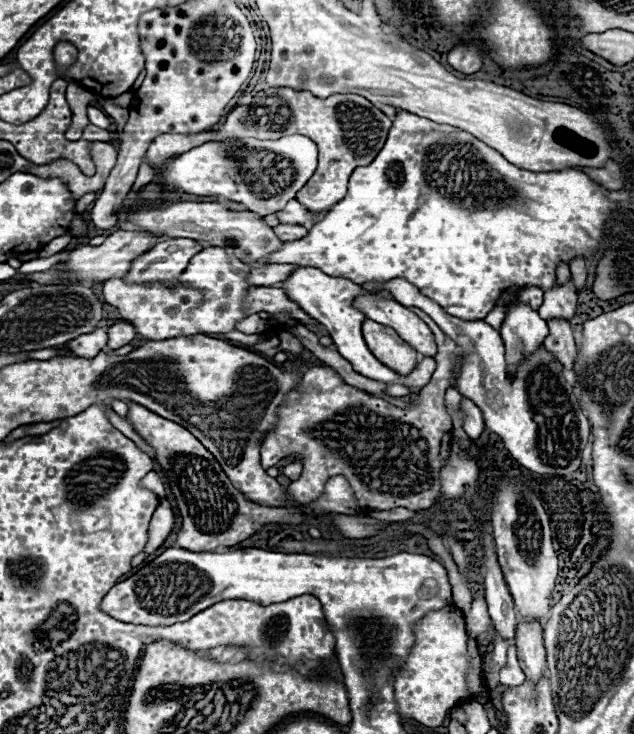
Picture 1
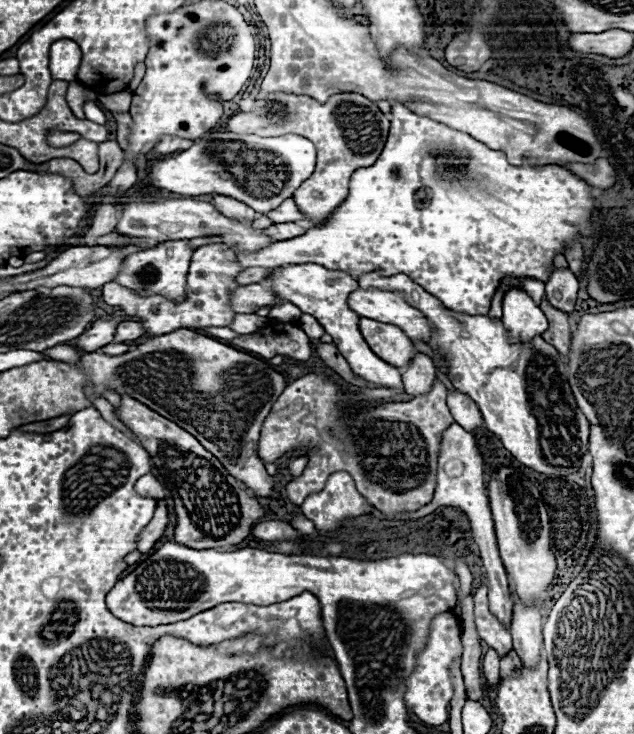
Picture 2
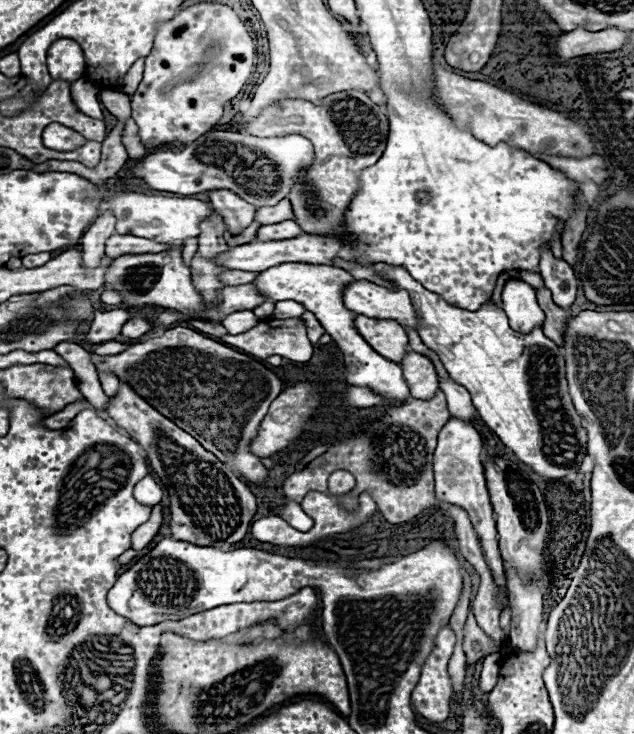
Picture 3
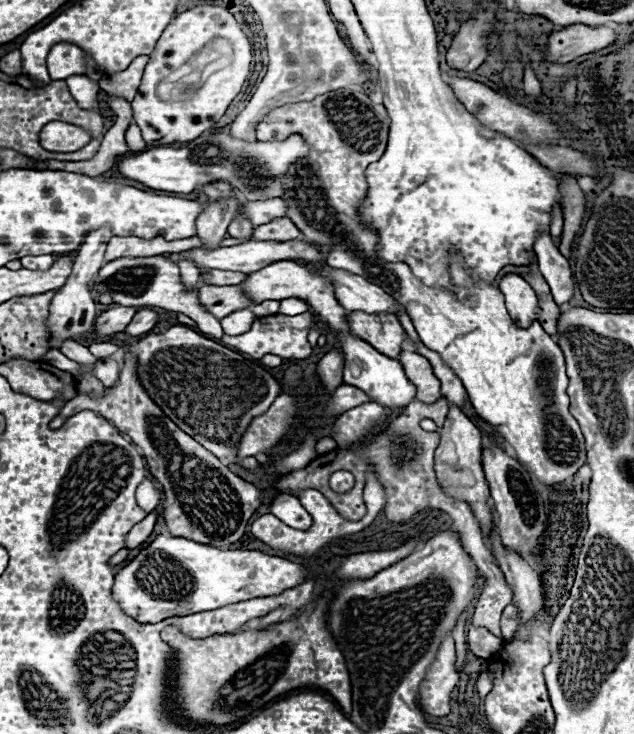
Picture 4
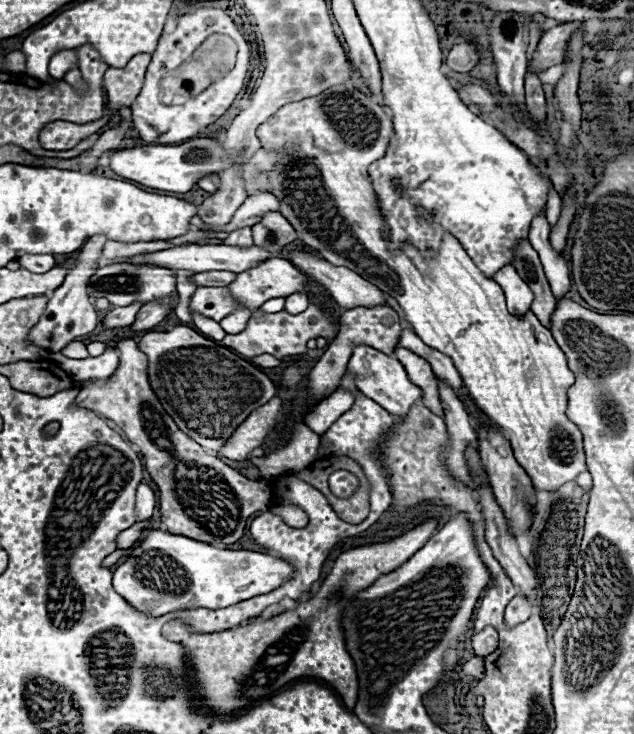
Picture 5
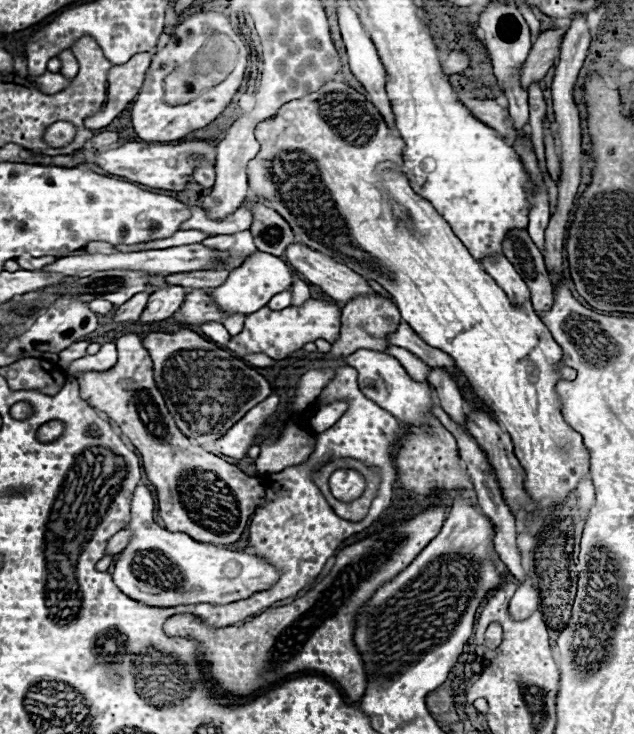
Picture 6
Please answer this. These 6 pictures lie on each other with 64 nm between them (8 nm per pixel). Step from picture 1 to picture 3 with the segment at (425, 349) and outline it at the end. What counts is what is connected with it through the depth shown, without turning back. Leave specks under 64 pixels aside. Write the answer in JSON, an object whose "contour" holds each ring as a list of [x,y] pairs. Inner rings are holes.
{"contour":[[[354,280],[352,284],[346,284],[342,298],[344,306],[354,314],[364,314],[368,318],[392,318],[402,326],[418,326],[408,292],[390,292],[372,282]]]}

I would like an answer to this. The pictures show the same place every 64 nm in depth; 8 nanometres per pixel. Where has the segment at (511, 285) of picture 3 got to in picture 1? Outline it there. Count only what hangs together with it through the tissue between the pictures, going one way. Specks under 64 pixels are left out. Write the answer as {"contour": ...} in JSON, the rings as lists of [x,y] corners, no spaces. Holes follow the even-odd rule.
{"contour":[[[512,300],[506,306],[506,318],[500,332],[508,350],[508,372],[514,374],[518,362],[532,354],[548,336],[548,324],[540,318],[538,310],[530,308],[530,304]]]}

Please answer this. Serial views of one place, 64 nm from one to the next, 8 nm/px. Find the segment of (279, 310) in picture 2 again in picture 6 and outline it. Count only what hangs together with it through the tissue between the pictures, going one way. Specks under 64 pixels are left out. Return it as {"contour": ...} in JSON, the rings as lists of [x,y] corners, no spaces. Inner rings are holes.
{"contour":[[[294,272],[294,284],[292,284],[292,306],[300,306],[310,298],[308,284]]]}

